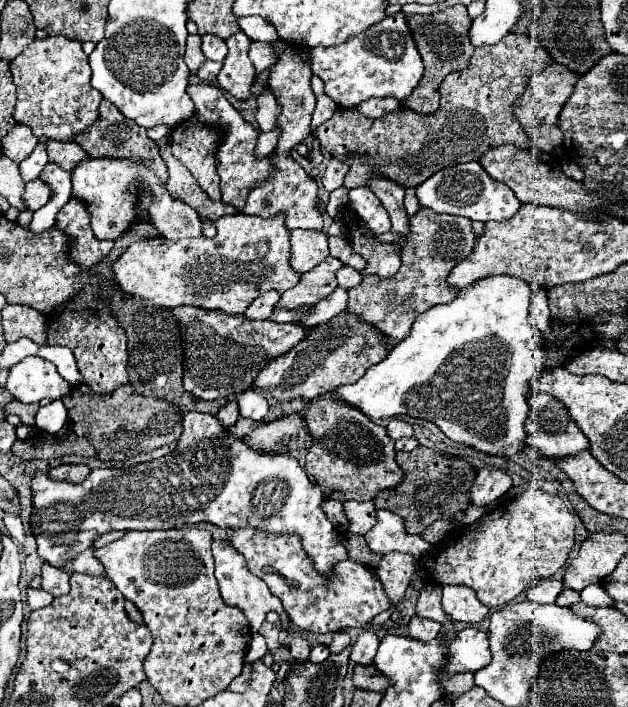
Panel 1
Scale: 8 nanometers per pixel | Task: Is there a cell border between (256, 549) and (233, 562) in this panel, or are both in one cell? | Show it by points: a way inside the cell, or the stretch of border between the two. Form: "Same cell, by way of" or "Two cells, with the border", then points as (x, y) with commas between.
Two cells, with the border (229, 541), (231, 546), (245, 557), (247, 568), (256, 577), (263, 580), (268, 586), (268, 591), (271, 591), (273, 596), (279, 599)

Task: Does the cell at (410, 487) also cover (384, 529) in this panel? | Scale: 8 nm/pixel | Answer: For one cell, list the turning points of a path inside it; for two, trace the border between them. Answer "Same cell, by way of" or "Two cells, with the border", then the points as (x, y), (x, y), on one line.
Two cells, with the border (378, 509), (390, 510), (391, 512), (399, 514), (399, 516), (402, 516), (404, 518), (405, 530), (409, 534), (421, 535)

